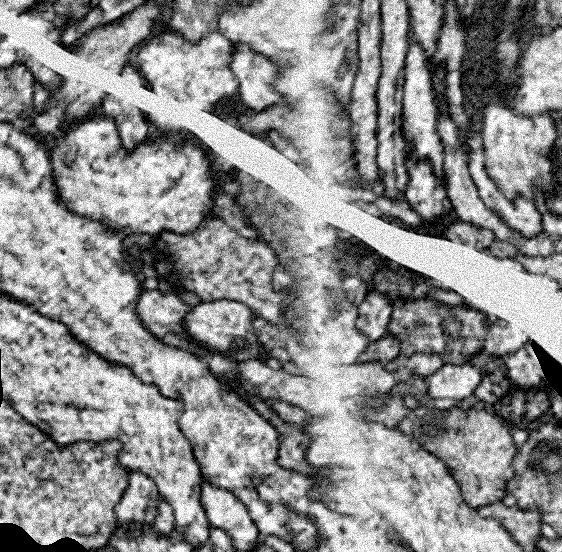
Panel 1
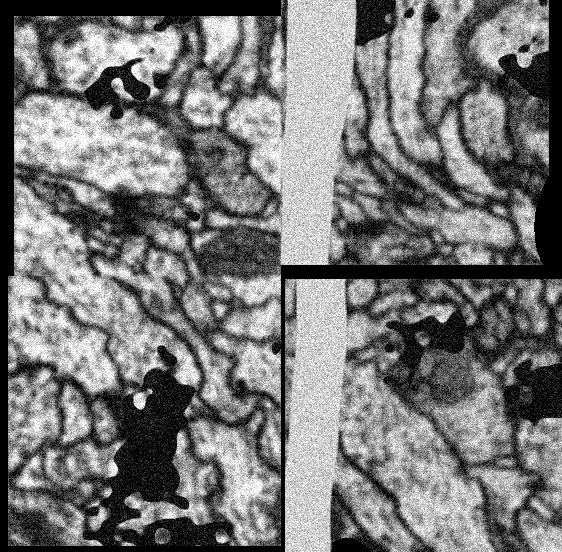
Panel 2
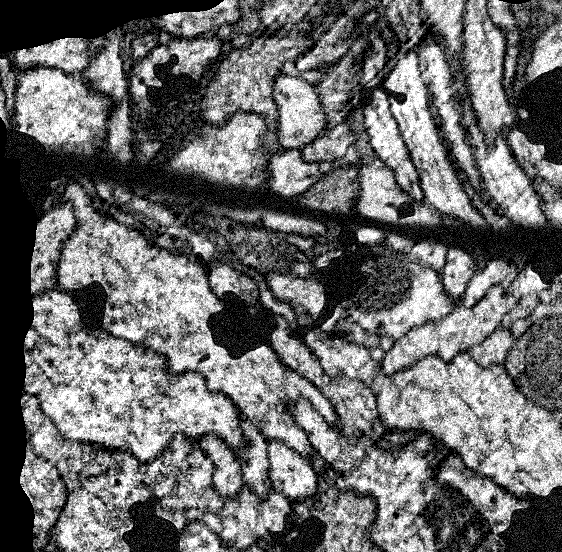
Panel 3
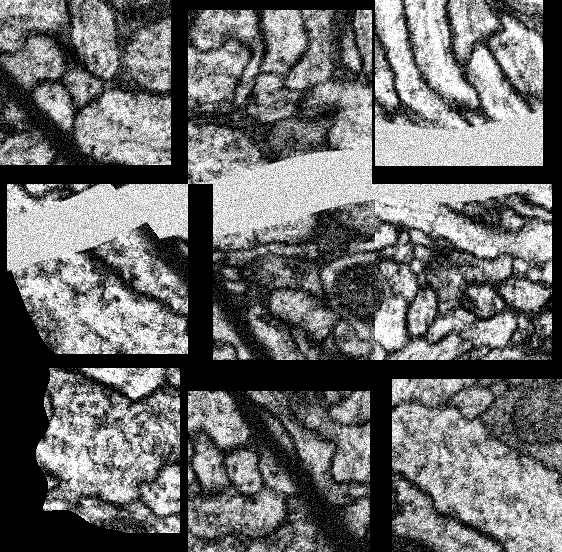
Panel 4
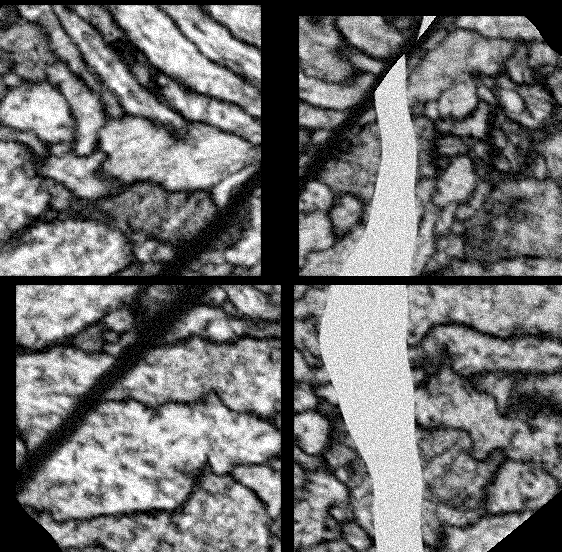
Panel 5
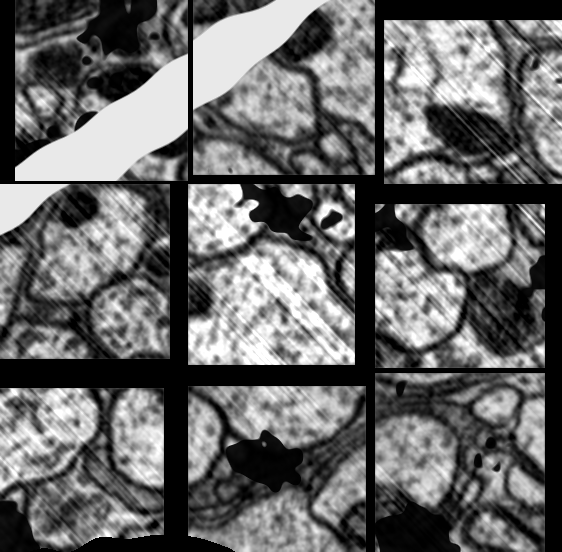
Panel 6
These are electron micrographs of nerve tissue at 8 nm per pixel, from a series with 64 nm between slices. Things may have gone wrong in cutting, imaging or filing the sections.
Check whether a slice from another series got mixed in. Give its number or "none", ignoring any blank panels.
6

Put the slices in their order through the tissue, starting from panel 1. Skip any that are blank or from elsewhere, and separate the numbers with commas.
1, 5, 2, 4, 3

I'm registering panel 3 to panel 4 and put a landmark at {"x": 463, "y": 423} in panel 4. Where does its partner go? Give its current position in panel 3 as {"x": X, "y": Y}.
{"x": 482, "y": 377}

